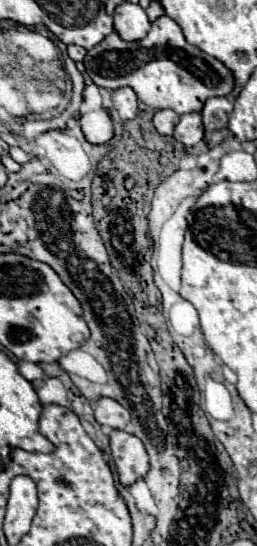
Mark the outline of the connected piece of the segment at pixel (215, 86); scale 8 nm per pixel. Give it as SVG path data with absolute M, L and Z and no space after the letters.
M160 16L152 22L148 36L138 42L124 42L112 32L86 52L84 66L96 86L108 90L128 86L150 110L172 108L176 114L200 112L208 98L228 96L234 88L232 72L220 60L188 44L182 28L170 16Z

